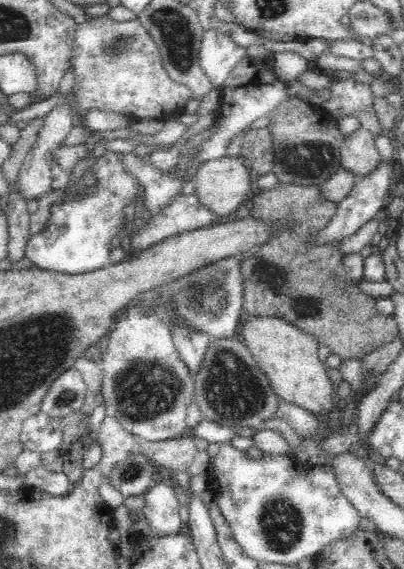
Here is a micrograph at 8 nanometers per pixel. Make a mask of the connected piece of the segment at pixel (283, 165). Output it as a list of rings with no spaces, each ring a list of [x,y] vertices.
[[[297,97],[282,101],[279,107],[269,115],[268,131],[272,135],[272,155],[275,157],[272,173],[279,177],[279,183],[303,186],[322,184],[331,174],[340,169],[340,145],[346,138],[335,123],[313,121],[313,107],[301,103]]]

